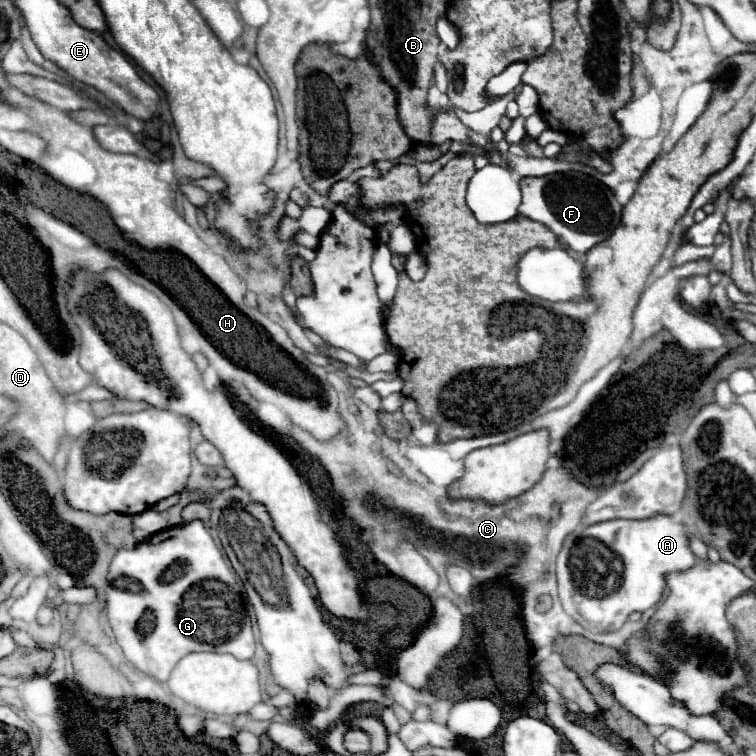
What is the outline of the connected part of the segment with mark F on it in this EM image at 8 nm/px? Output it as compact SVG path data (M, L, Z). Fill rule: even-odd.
M572 171L522 179L522 205L518 213L546 225L558 237L560 247L568 255L582 259L596 243L608 239L608 235L616 229L620 223L622 205L610 189L574 189L574 175L576 173Z

